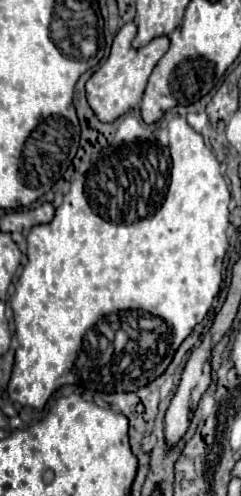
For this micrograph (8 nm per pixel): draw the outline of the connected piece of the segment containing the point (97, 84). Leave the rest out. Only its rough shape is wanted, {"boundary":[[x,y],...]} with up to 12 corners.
{"boundary":[[134,22],[120,28],[108,60],[86,82],[100,122],[132,110],[158,60],[160,36],[132,50]]}

